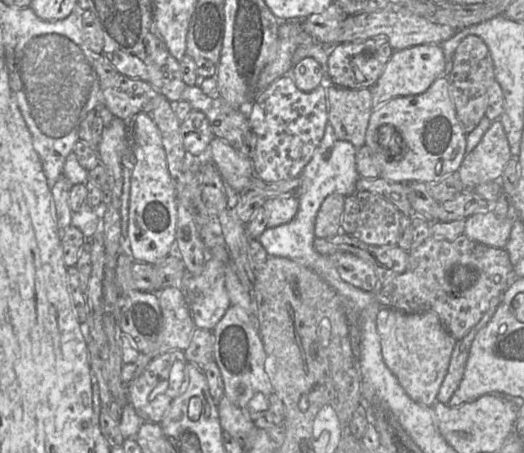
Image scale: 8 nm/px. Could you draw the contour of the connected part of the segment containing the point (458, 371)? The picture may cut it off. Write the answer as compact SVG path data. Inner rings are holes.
M503 294L494 297L490 302L489 309L483 315L481 320L468 332L465 337L456 341L448 371L437 394L437 401L445 404L449 403L452 395L457 390L463 378L466 362L474 337L478 331L490 321L502 299Z

